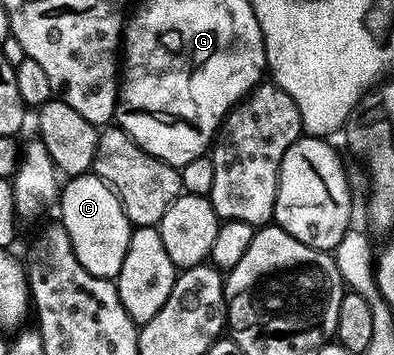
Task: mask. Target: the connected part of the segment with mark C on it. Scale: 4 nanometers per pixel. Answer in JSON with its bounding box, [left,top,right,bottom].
[58,174,134,280]

